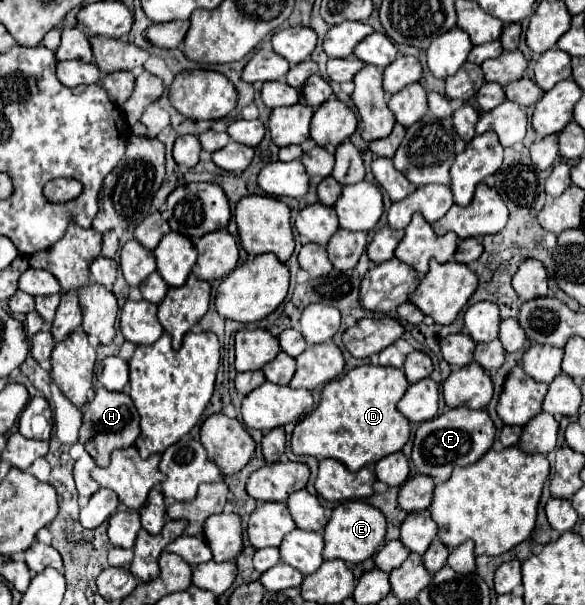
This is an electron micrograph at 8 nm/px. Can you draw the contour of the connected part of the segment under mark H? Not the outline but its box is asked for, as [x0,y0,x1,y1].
[80,387,140,467]

